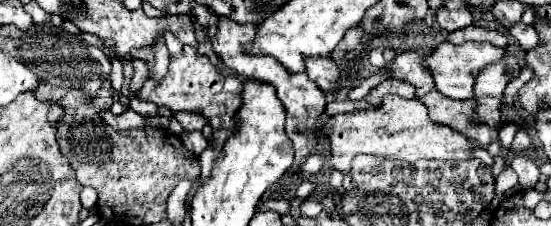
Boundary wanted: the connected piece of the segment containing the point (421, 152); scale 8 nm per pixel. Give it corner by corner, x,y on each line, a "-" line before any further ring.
386,96
382,104
374,110
354,110
354,112
332,116
324,124
322,132
330,138
332,144
330,166
344,172
346,190
352,188
350,160
356,154
374,154
384,158
400,158
406,162
416,162
420,158
468,160
474,150
474,144
464,134
432,122
428,110
418,98
404,100
402,96

